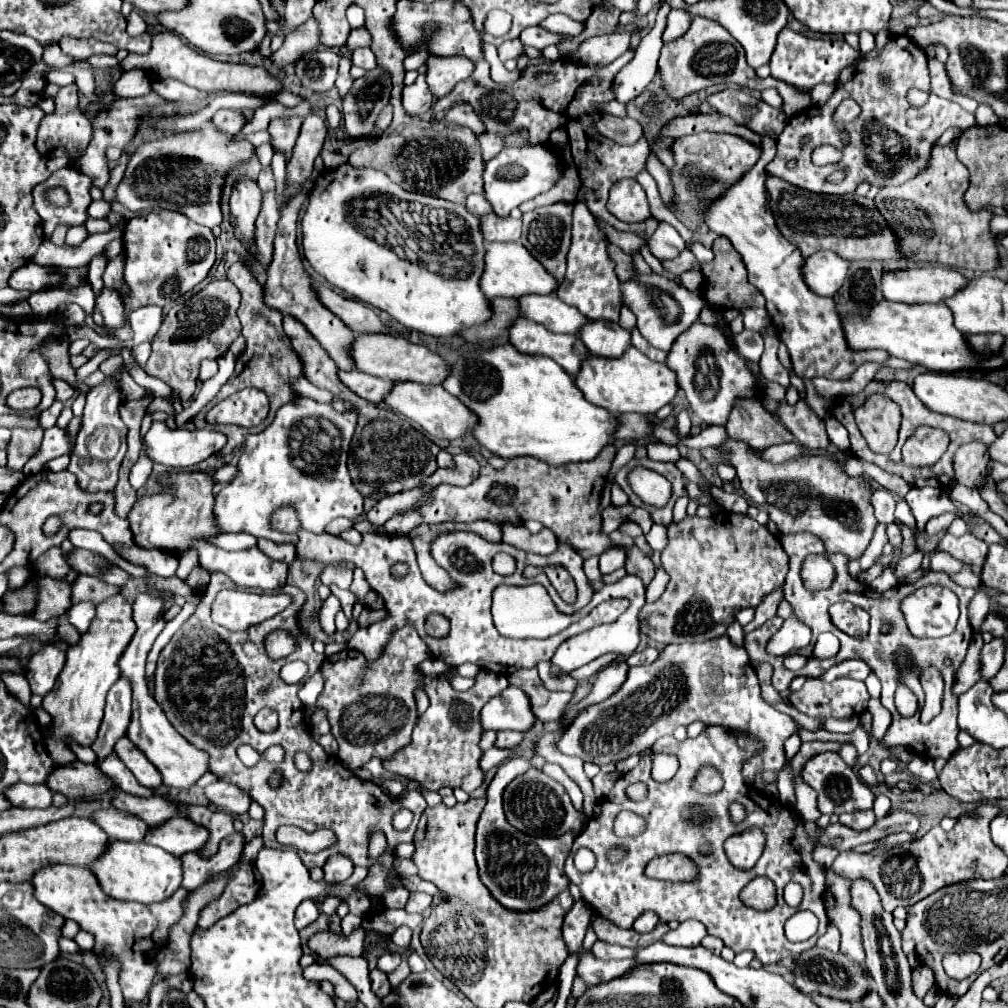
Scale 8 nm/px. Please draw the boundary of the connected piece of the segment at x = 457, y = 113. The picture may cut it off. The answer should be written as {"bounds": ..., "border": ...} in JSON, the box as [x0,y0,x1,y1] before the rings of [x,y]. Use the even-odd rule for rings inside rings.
{"bounds":[445,104,485,136],"border":[[[457,104],[457,106],[453,106],[453,108],[447,112],[445,118],[451,120],[451,122],[455,122],[455,124],[461,122],[463,126],[469,126],[477,136],[485,132],[485,126],[481,124],[479,116],[477,116],[477,114],[473,112],[473,108],[467,106],[467,104]]]}

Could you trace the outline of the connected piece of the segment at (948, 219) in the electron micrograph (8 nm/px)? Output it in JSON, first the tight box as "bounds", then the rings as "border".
{"bounds":[875,146,997,272],"border":[[[935,146],[929,164],[901,186],[885,186],[875,196],[875,208],[881,212],[891,232],[899,238],[905,260],[929,260],[951,268],[989,272],[997,268],[997,238],[989,232],[991,212],[973,212],[965,204],[969,172],[957,160],[953,146]]]}

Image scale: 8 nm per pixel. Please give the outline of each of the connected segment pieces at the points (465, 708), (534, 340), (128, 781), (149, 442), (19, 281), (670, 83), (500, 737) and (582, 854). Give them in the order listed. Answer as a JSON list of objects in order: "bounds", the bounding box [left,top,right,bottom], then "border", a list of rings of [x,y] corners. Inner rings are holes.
[{"bounds":[383,670,509,794],"border":[[[485,670],[475,676],[475,684],[467,692],[453,690],[447,676],[425,676],[425,692],[431,704],[419,716],[419,724],[413,730],[411,744],[397,750],[391,758],[383,758],[383,768],[417,780],[427,790],[437,792],[443,786],[451,786],[471,794],[483,782],[483,772],[479,768],[481,750],[477,746],[483,734],[483,728],[479,724],[479,712],[489,698],[497,696],[507,686],[509,682],[505,676]]]},{"bounds":[507,318,585,376],"border":[[[515,318],[507,328],[507,336],[519,352],[549,356],[569,376],[575,376],[579,372],[579,364],[585,358],[585,346],[579,342],[579,338],[549,332],[543,324],[537,324],[533,320]]]},{"bounds":[101,754,155,798],"border":[[[111,754],[109,758],[103,760],[101,770],[103,770],[103,774],[105,774],[119,790],[123,790],[123,792],[127,792],[127,794],[143,796],[143,798],[149,798],[149,796],[155,794],[155,790],[137,784],[137,780],[133,780],[133,774],[125,768],[125,764],[121,764],[121,760],[117,760],[115,754]]]},{"bounds":[143,421,225,468],"border":[[[153,421],[143,442],[147,446],[147,456],[153,462],[173,468],[189,468],[221,450],[225,436],[213,430],[171,430],[164,422]]]},{"bounds":[8,262,89,292],"border":[[[33,262],[25,264],[25,268],[18,268],[8,280],[8,285],[15,290],[29,290],[41,292],[51,288],[73,290],[87,282],[89,266],[77,268],[61,268],[61,266],[37,266]]]},{"bounds":[657,16,811,118],"border":[[[699,16],[691,20],[691,26],[683,36],[663,46],[657,72],[659,72],[663,90],[673,100],[681,100],[693,92],[705,90],[715,84],[739,84],[759,92],[765,88],[777,88],[783,99],[782,110],[787,118],[793,118],[795,114],[801,114],[805,108],[811,106],[811,92],[793,88],[791,84],[783,84],[783,80],[777,80],[777,78],[767,78],[767,80],[759,78],[755,70],[749,68],[749,64],[745,62],[743,46],[729,32],[725,32],[725,28],[721,28],[717,22],[711,22]]]},{"bounds":[495,732,523,748],"border":[[[497,732],[495,748],[511,748],[519,744],[521,738],[523,738],[523,732]]]},{"bounds":[574,848,596,872],"border":[[[580,848],[574,855],[574,864],[581,872],[591,871],[596,864],[596,857],[588,848]]]}]

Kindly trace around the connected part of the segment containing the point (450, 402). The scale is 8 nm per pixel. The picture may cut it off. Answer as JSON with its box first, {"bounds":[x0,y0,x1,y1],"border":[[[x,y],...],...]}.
{"bounds":[383,382,475,440],"border":[[[395,382],[383,402],[395,414],[411,418],[413,422],[417,422],[421,428],[425,428],[431,436],[439,440],[455,440],[459,436],[465,436],[471,432],[475,424],[475,418],[469,412],[469,408],[465,408],[465,404],[461,404],[455,396],[445,392],[441,386],[425,386],[417,382]]]}

